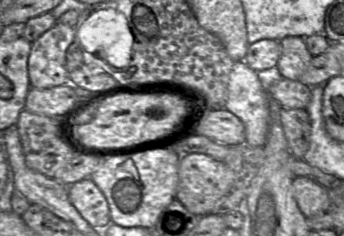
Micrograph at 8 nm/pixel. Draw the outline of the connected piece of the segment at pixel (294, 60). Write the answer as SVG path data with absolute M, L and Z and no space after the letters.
M288 36L280 40L280 47L281 55L277 63L280 79L299 81L313 58L307 49L305 38Z

